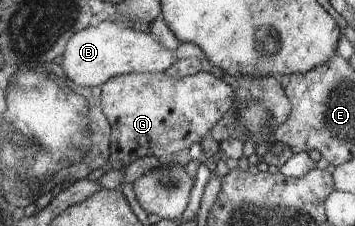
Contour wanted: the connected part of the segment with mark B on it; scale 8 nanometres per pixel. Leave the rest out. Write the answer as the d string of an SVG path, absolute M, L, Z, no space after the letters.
M100 21L77 32L68 40L63 57L61 66L67 77L78 86L87 87L103 85L120 75L161 73L178 60L174 51L157 43L153 35L135 31L134 26L120 21Z

